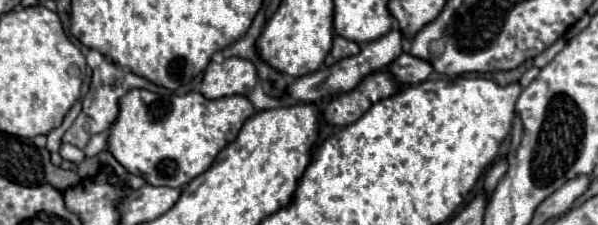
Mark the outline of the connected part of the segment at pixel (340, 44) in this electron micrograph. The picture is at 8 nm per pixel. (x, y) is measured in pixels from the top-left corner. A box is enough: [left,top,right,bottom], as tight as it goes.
[330,36,360,62]

